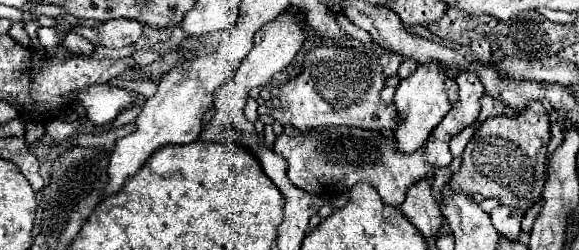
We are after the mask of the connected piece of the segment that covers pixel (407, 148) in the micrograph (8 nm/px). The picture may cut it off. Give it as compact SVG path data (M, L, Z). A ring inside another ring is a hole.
M430 62L430 64L420 64L418 70L412 76L400 80L400 84L396 88L396 94L394 94L394 106L396 106L396 112L398 112L400 124L394 130L394 136L396 136L398 150L402 154L404 152L412 154L418 148L422 148L426 144L428 136L432 134L432 130L448 114L450 102L448 102L446 86L444 86L446 78L448 76L436 66L436 62Z

